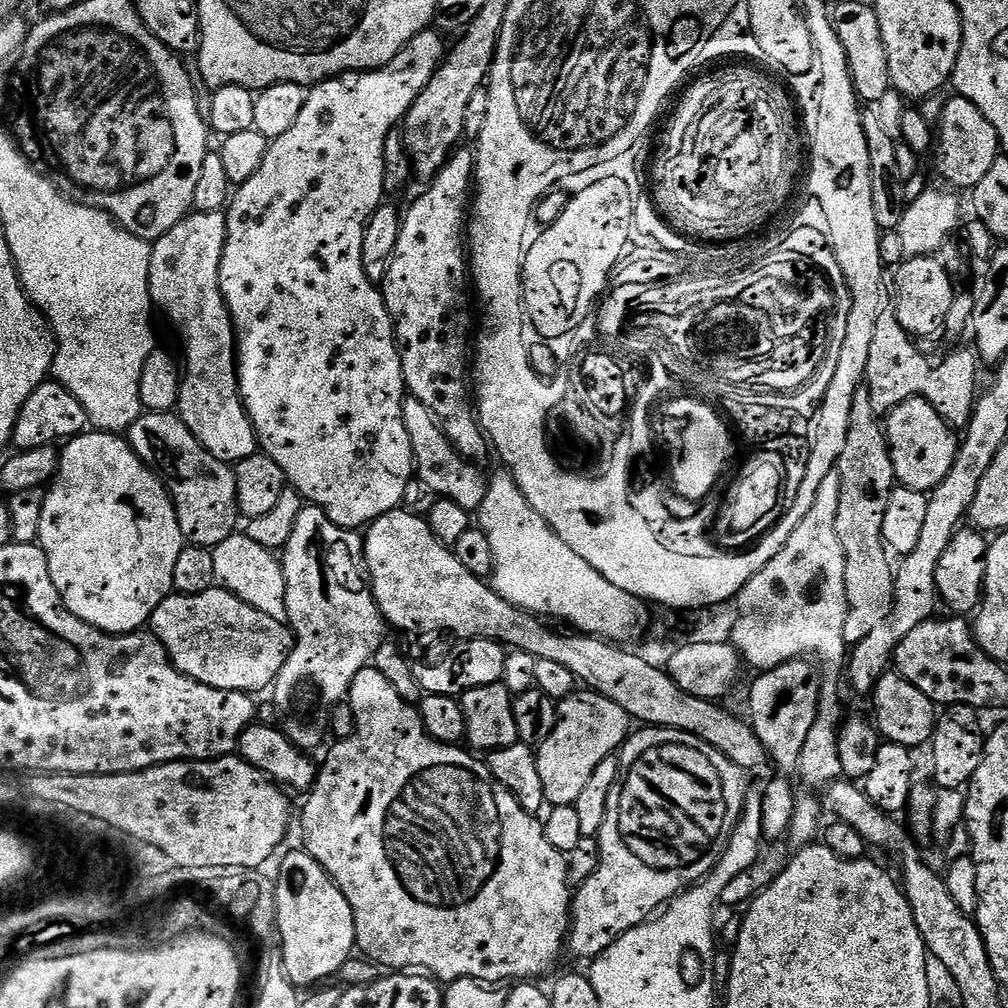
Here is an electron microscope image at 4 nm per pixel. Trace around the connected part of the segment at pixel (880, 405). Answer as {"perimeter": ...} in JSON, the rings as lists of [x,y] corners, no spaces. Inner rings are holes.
{"perimeter":[[[886,310],[874,326],[874,339],[870,342],[870,359],[866,362],[864,384],[870,390],[870,402],[878,414],[893,412],[902,402],[923,396],[930,382],[933,365],[920,353],[915,339],[899,324],[895,311]]]}

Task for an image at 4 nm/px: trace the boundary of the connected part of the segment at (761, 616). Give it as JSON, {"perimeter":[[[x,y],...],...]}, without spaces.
{"perimeter":[[[835,468],[823,478],[813,506],[790,536],[790,541],[786,542],[777,557],[768,562],[740,591],[737,596],[739,615],[729,641],[740,653],[741,659],[758,672],[777,669],[792,660],[813,658],[812,656],[818,660],[821,677],[818,714],[806,736],[797,764],[803,782],[817,790],[843,777],[842,762],[838,754],[839,733],[844,721],[840,702],[840,680],[842,684],[847,667],[848,645],[845,642],[845,630],[849,602],[846,600],[845,552],[835,529],[840,493],[841,474],[839,469]]]}

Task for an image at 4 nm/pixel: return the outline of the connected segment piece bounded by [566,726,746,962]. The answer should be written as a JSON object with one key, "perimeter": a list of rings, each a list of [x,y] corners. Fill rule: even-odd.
{"perimeter":[[[644,726],[639,730],[641,732],[633,731],[629,735],[618,753],[618,789],[598,833],[600,861],[594,874],[590,874],[590,878],[575,889],[572,898],[572,918],[566,948],[569,953],[572,951],[574,955],[581,956],[585,962],[601,956],[624,932],[653,919],[654,914],[675,900],[681,892],[709,876],[713,866],[720,861],[721,854],[727,850],[728,840],[746,807],[745,777],[741,769],[721,752],[675,744],[671,728]]]}

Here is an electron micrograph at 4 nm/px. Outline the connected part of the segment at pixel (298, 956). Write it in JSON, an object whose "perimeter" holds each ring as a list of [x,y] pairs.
{"perimeter":[[[297,850],[297,852],[283,853],[284,861],[280,864],[280,873],[274,876],[274,881],[276,884],[276,898],[277,898],[277,916],[274,919],[275,923],[278,925],[278,936],[280,932],[280,944],[284,947],[282,949],[282,957],[284,963],[284,970],[289,979],[296,986],[302,986],[302,984],[316,984],[319,985],[321,982],[319,980],[324,980],[327,976],[332,976],[344,963],[348,960],[348,955],[354,952],[356,948],[356,931],[354,930],[354,914],[350,910],[350,902],[346,902],[346,898],[342,894],[342,890],[338,890],[338,886],[328,877],[326,870],[322,870],[322,866],[318,866],[318,862],[313,858],[313,856],[306,851]]]}

